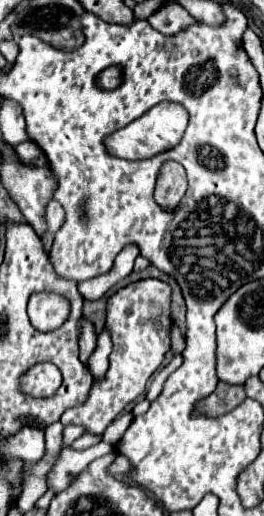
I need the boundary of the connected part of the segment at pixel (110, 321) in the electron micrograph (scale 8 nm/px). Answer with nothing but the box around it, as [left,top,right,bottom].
[61,278,171,434]

